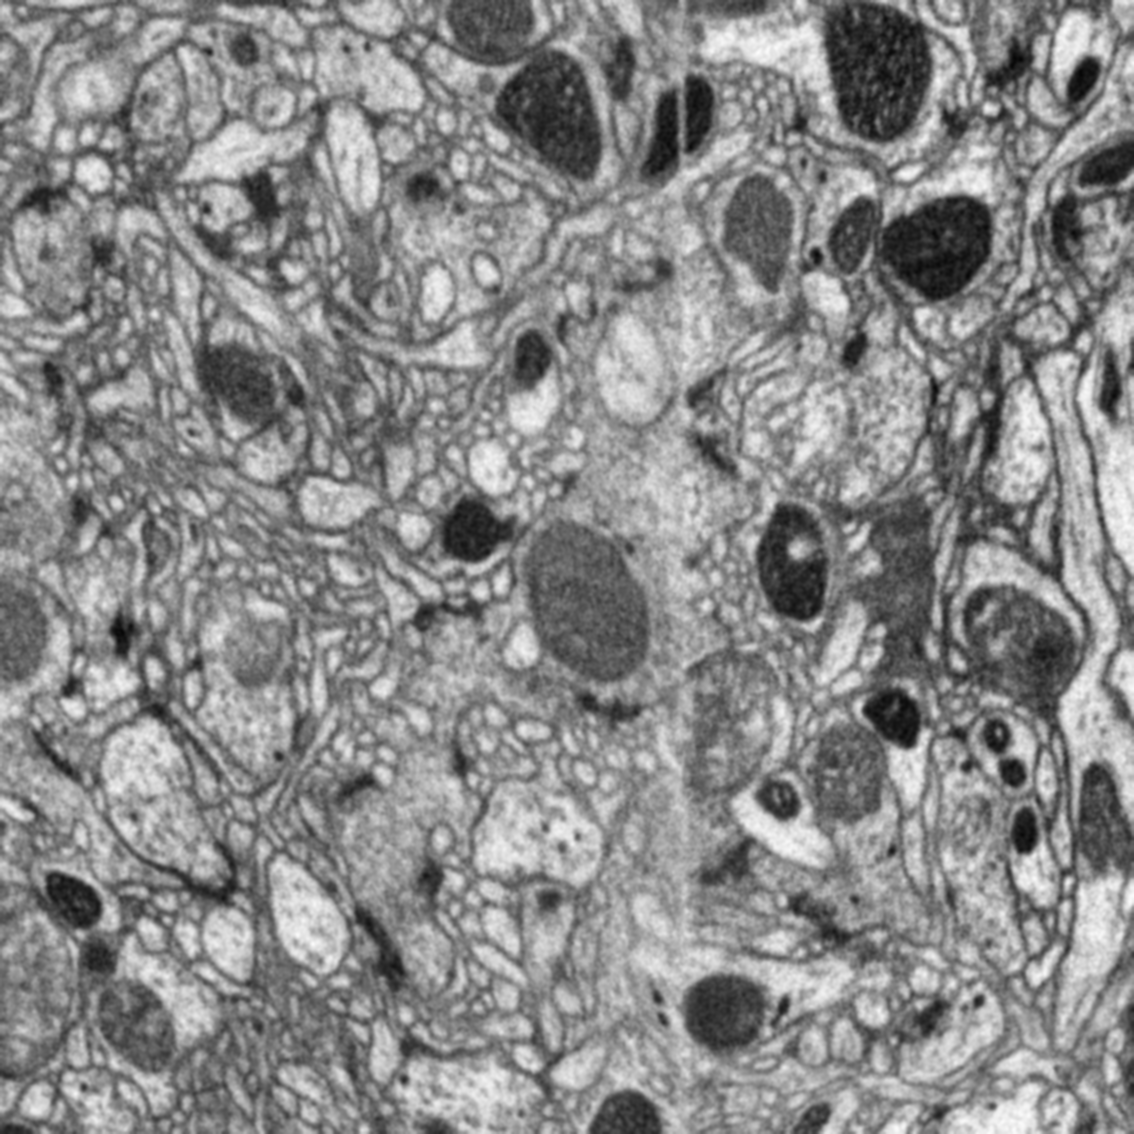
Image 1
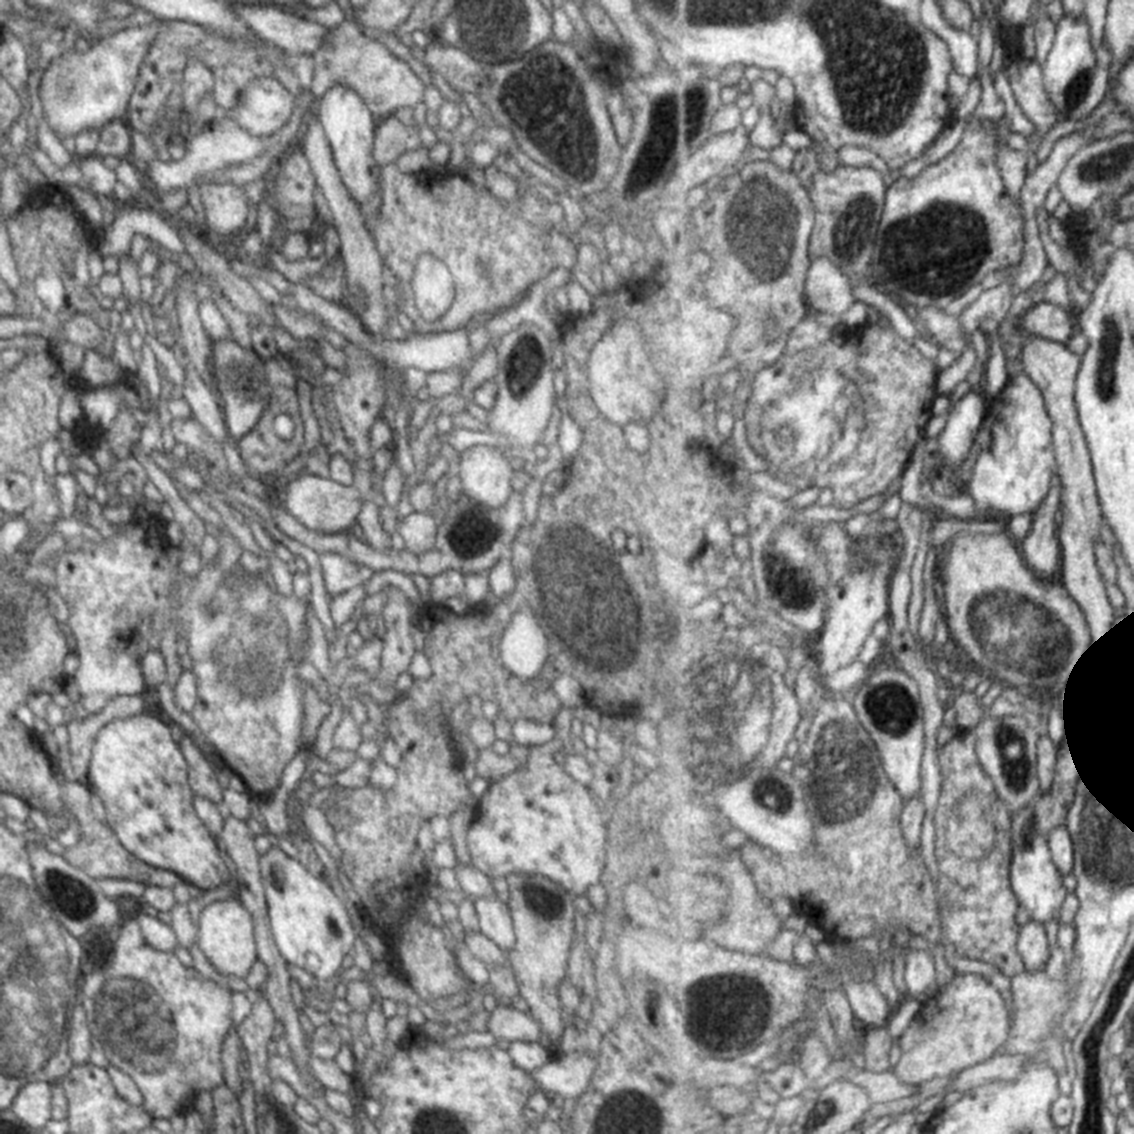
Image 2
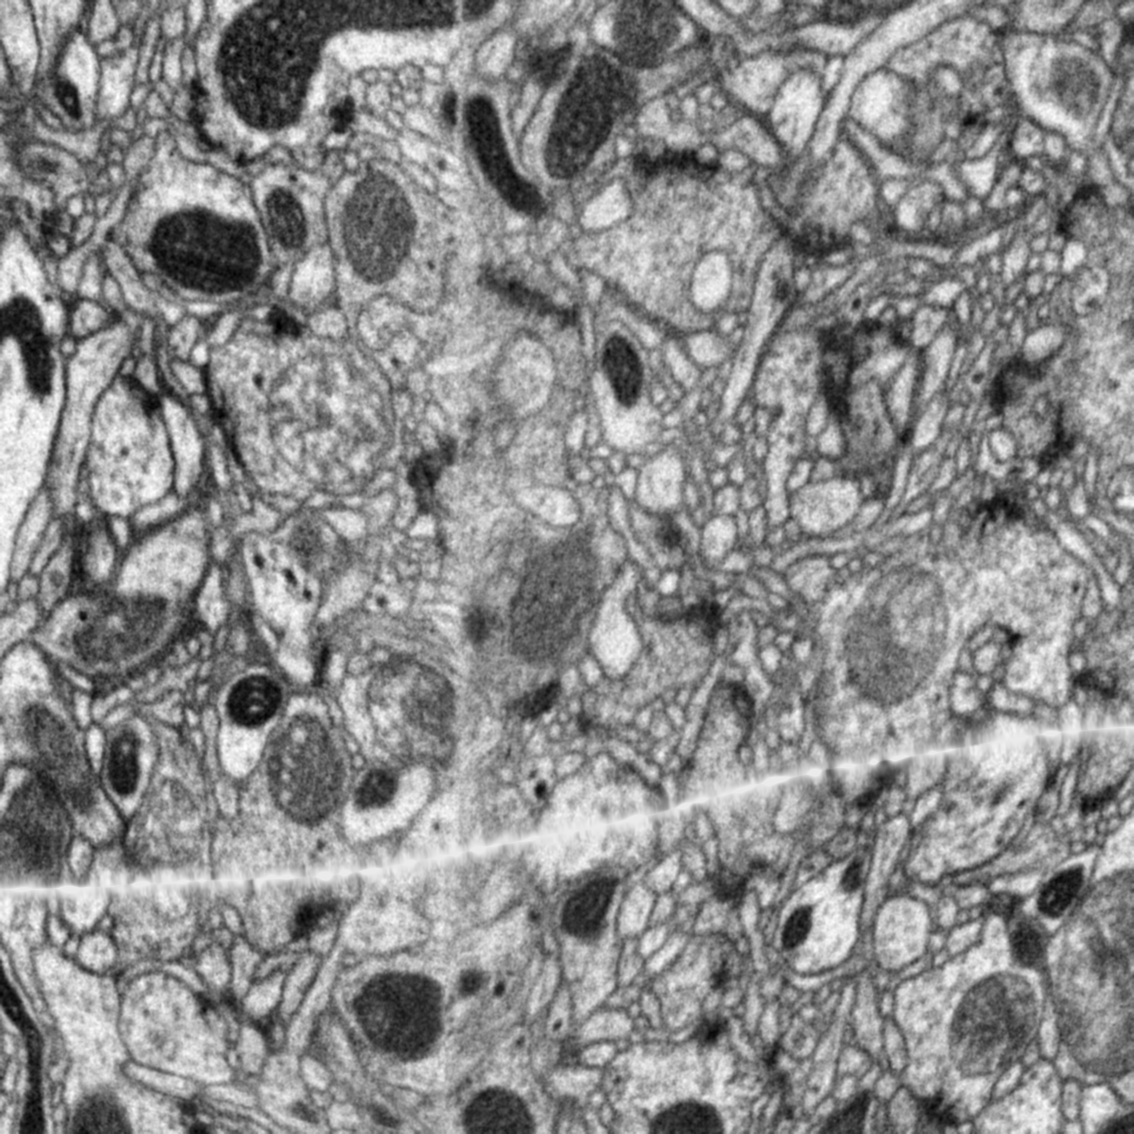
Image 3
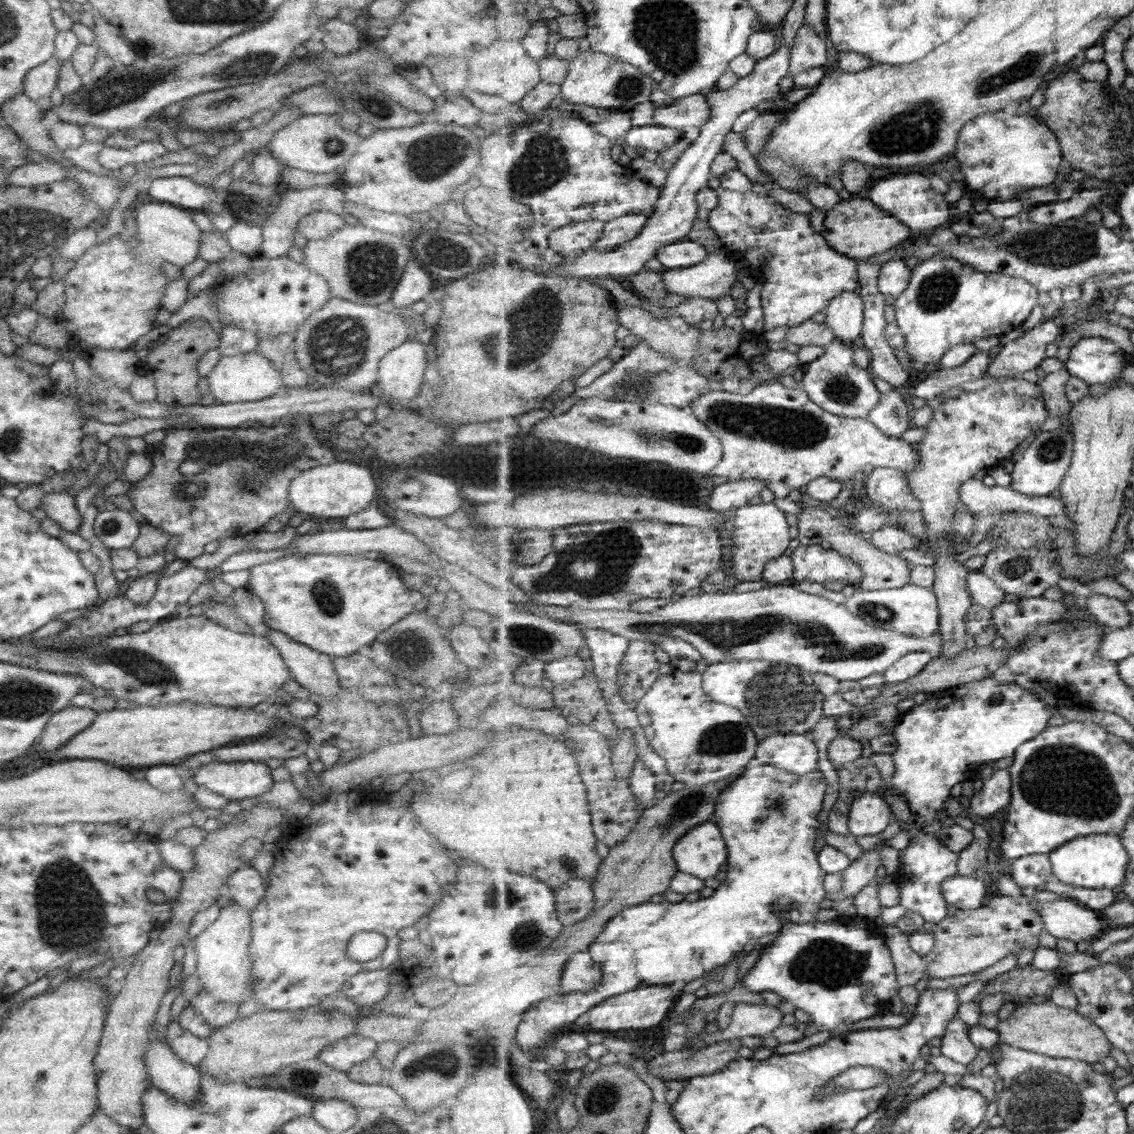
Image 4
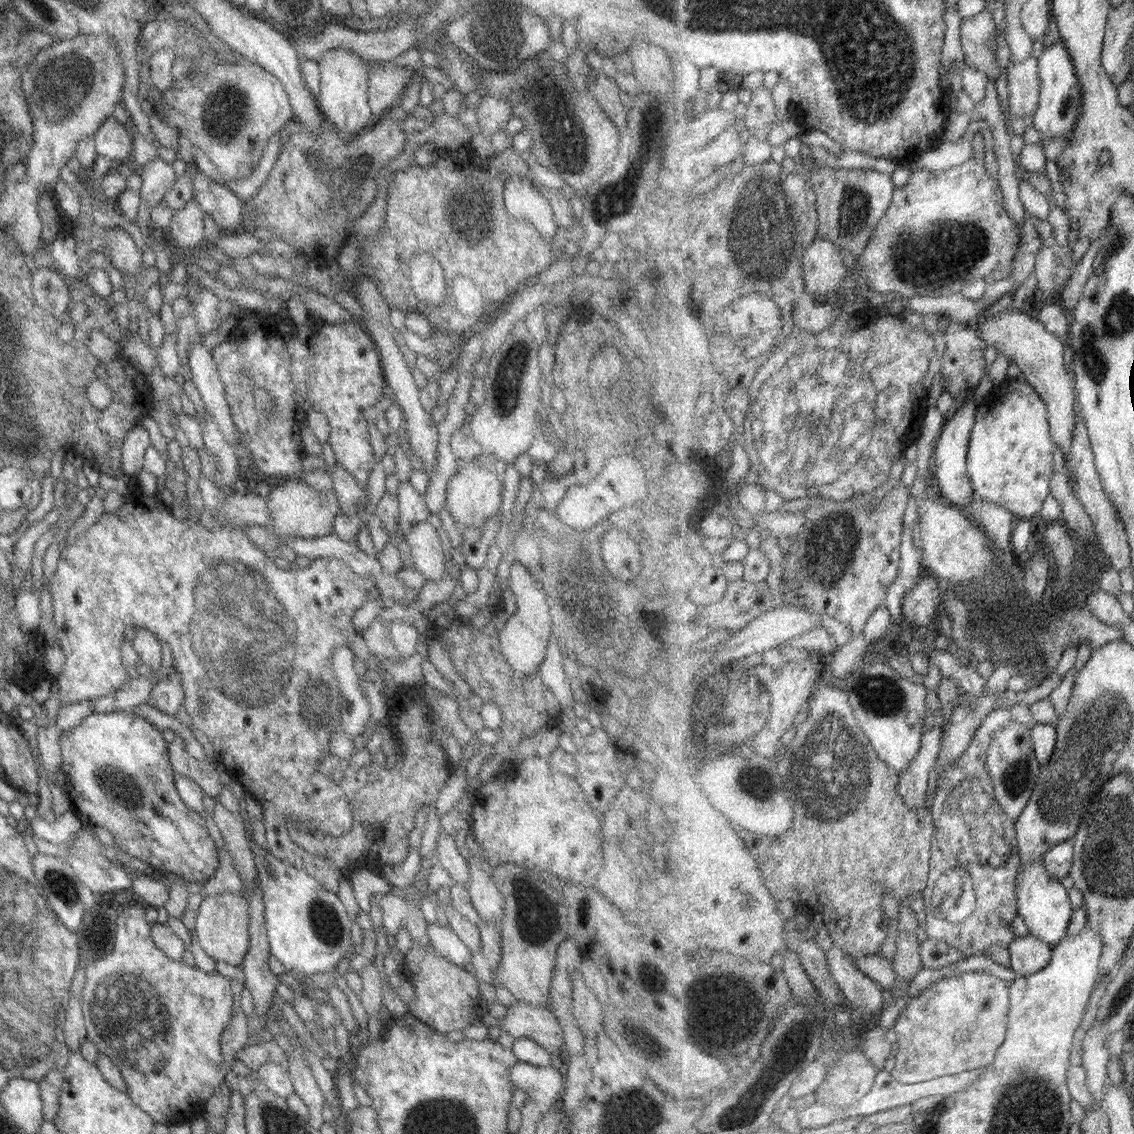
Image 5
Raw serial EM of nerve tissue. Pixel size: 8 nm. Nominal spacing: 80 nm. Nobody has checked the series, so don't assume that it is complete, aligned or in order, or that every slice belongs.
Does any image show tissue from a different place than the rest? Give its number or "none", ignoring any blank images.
4

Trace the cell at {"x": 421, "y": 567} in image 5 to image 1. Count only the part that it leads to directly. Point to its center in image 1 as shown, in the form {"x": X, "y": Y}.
{"x": 413, "y": 531}

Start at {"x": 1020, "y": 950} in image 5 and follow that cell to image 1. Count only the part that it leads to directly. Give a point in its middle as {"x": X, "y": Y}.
{"x": 1037, "y": 937}

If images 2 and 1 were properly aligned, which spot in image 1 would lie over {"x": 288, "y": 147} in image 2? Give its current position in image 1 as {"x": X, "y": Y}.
{"x": 288, "y": 147}

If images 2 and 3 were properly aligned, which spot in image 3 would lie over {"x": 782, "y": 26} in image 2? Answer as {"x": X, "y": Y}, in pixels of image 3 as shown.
{"x": 358, "y": 25}

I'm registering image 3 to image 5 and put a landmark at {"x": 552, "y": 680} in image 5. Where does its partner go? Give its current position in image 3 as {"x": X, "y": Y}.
{"x": 588, "y": 679}

